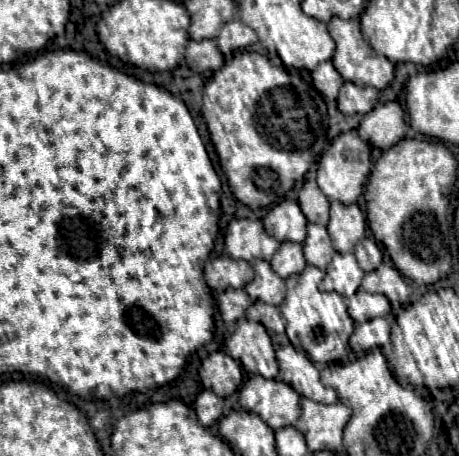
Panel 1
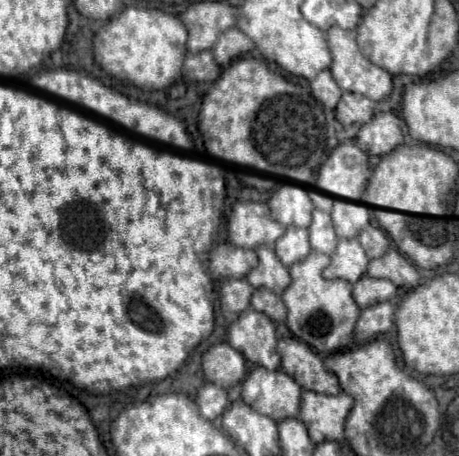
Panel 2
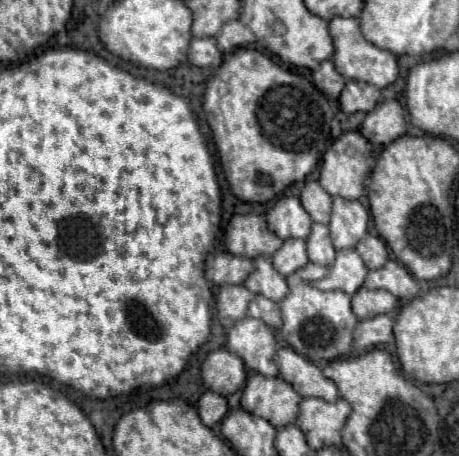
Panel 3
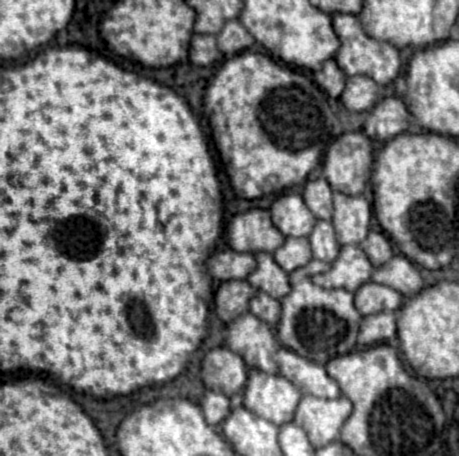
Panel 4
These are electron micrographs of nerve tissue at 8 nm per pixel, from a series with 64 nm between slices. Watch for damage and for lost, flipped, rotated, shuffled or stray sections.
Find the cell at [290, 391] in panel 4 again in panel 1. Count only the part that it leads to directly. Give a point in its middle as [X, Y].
[278, 404]

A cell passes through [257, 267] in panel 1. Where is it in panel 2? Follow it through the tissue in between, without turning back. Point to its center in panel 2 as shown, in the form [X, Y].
[270, 274]

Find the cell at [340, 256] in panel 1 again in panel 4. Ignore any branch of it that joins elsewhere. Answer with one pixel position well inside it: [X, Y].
[352, 269]

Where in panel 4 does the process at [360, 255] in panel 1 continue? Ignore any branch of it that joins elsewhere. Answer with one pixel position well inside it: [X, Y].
[377, 247]

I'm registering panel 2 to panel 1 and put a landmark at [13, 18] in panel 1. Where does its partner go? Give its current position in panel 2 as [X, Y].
[8, 37]

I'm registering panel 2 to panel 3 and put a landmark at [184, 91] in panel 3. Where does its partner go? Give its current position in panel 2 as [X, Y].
[179, 109]

